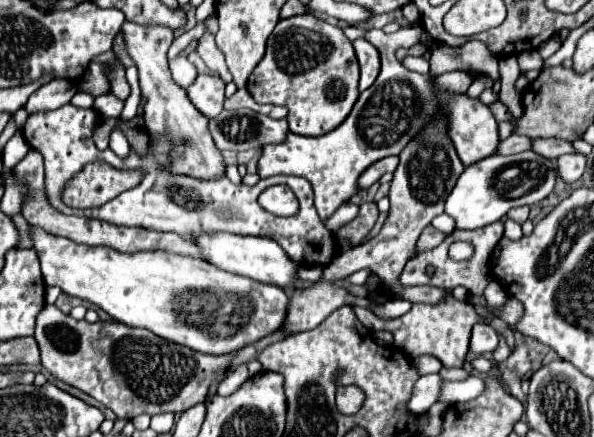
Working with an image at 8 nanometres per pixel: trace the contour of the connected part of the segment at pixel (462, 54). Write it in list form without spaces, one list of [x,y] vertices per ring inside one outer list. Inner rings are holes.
[[[469,40],[459,48],[449,48],[439,42],[431,44],[431,74],[439,76],[457,68],[489,74],[493,80],[499,78],[499,58],[495,58],[483,42]]]

